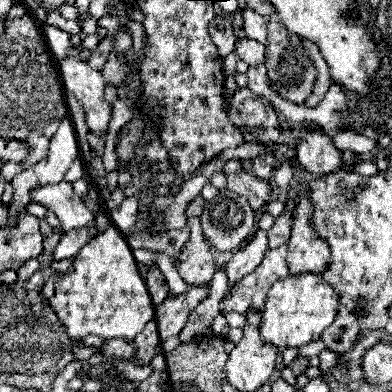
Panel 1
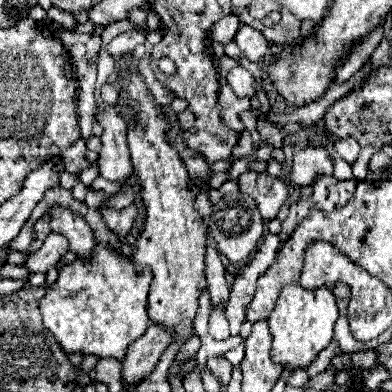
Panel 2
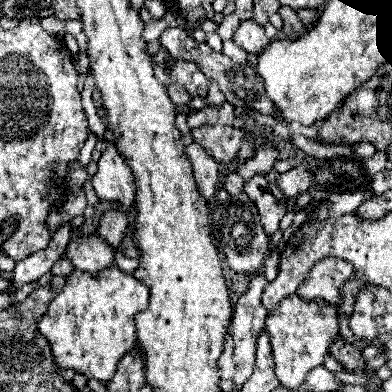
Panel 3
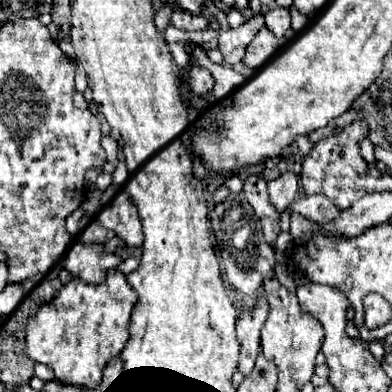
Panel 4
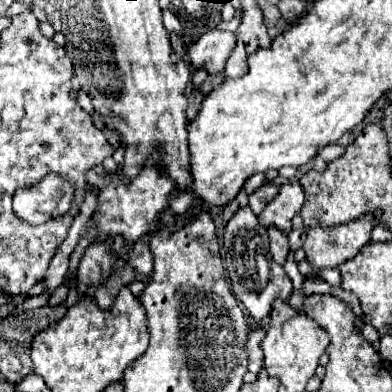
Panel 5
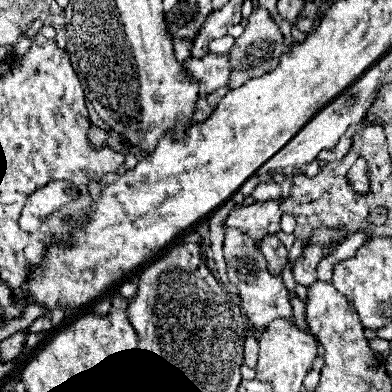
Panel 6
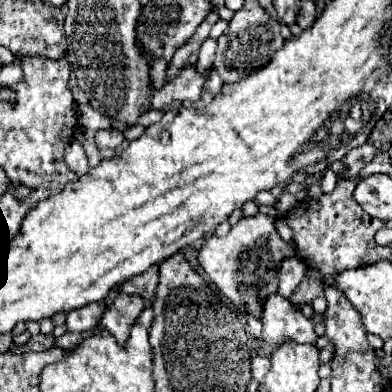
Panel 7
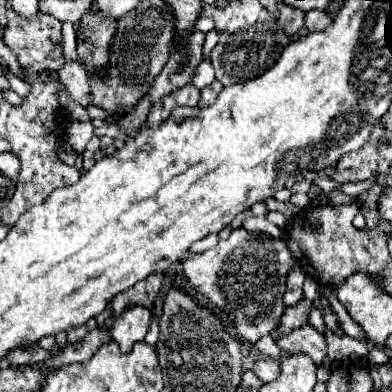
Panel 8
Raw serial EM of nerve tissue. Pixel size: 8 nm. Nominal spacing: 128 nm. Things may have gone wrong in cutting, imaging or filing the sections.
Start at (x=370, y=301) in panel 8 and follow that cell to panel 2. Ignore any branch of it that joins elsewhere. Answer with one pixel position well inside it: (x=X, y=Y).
(x=375, y=231)

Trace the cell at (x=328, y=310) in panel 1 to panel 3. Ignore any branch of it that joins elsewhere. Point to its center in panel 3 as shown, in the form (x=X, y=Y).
(x=300, y=335)

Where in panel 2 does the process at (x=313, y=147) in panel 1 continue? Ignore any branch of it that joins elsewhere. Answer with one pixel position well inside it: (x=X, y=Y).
(x=309, y=163)

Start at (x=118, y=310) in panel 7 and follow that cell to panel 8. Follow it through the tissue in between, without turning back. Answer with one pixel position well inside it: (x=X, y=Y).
(x=133, y=327)

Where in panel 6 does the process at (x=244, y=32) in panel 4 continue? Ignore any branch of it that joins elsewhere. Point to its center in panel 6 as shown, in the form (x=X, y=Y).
(x=212, y=71)

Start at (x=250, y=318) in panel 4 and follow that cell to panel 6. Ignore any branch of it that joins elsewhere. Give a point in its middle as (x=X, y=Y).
(x=252, y=348)

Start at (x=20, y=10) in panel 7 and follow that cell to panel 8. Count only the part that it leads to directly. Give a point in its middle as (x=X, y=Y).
(x=38, y=41)

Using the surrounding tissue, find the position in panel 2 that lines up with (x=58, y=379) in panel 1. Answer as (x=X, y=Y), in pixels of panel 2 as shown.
(x=52, y=382)

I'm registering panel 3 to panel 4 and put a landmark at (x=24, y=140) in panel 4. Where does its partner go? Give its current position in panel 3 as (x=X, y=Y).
(x=18, y=134)

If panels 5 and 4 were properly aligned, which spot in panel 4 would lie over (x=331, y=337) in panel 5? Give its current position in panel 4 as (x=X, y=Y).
(x=329, y=335)

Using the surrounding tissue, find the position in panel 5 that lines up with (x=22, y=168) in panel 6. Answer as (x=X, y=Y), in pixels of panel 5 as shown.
(x=13, y=158)

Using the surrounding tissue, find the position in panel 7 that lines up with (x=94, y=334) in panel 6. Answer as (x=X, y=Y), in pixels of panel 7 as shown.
(x=105, y=346)

